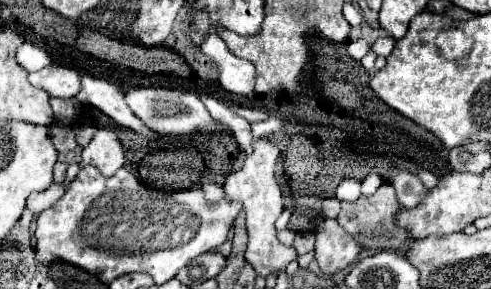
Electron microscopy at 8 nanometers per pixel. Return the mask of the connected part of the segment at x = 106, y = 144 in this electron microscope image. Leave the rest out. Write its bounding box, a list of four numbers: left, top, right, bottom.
[78,129,126,175]

